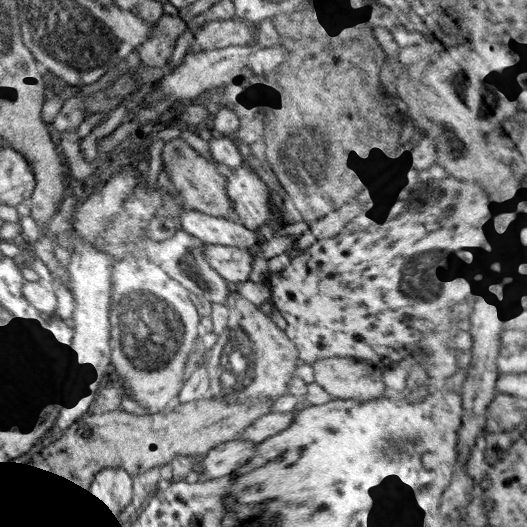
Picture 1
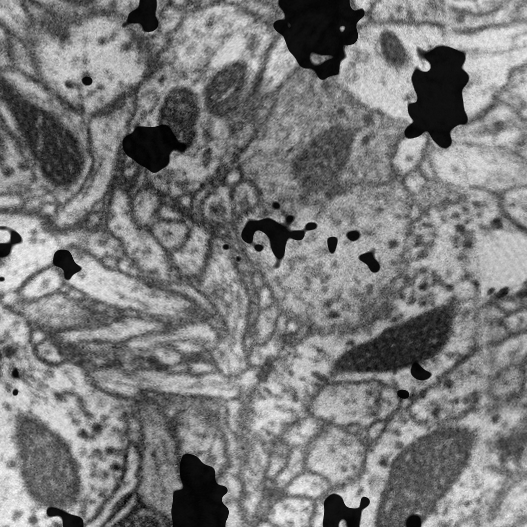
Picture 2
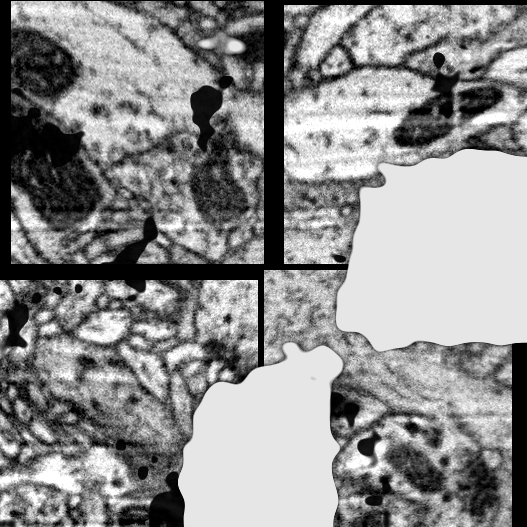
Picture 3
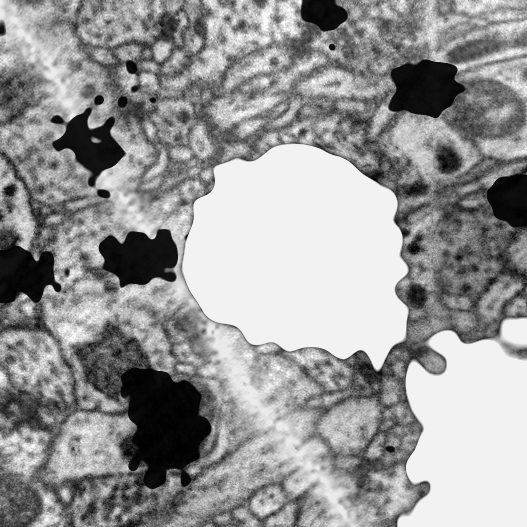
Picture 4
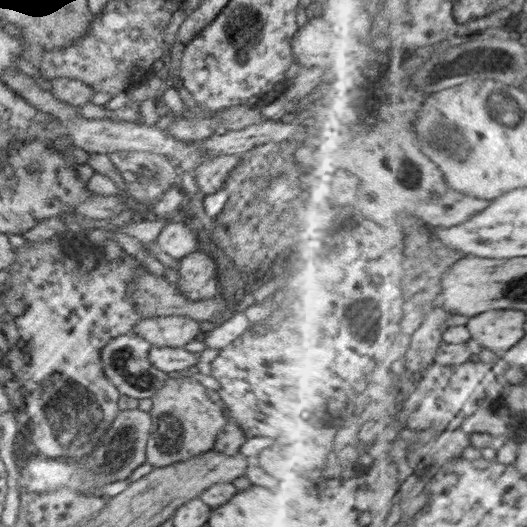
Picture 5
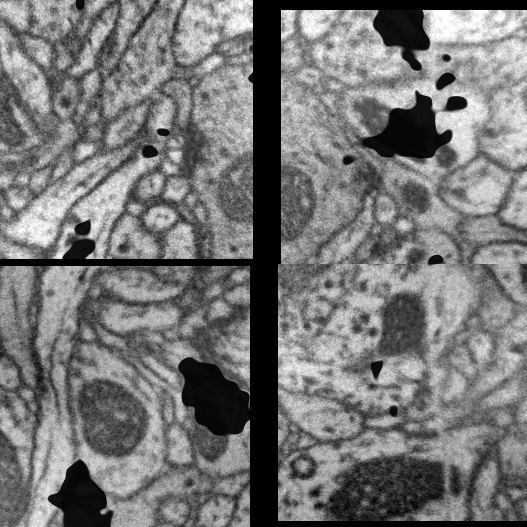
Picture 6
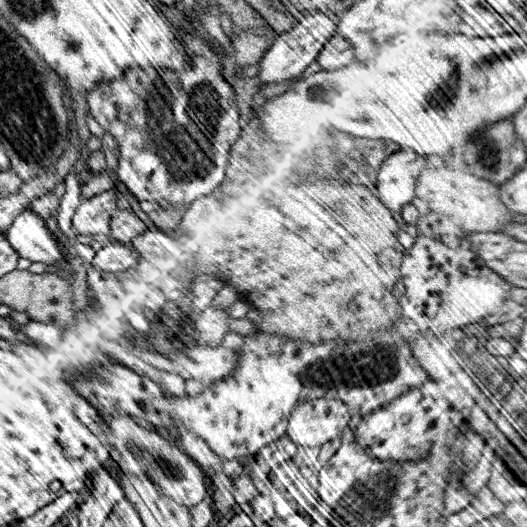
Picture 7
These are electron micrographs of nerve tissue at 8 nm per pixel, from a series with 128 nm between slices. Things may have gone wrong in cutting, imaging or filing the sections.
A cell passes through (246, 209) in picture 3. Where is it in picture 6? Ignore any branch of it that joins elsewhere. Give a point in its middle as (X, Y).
(149, 58)

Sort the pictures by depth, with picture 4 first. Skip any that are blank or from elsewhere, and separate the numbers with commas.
4, 5, 1, 6, 2, 7, 3

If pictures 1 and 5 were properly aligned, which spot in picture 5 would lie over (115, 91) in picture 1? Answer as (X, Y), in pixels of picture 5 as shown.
(28, 193)

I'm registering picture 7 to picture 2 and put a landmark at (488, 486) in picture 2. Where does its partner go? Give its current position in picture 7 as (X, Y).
(438, 511)

